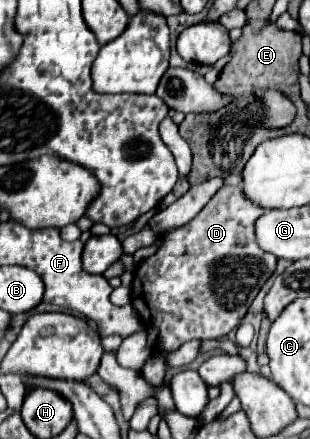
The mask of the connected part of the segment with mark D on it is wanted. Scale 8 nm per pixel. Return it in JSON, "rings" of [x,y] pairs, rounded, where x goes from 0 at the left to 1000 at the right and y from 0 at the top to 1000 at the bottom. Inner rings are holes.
{"rings":[[[723,421],[619,503],[606,503],[594,517],[523,531],[510,572],[445,599],[426,636],[426,695],[465,740],[510,749],[510,781],[497,809],[452,841],[458,859],[490,882],[529,877],[529,854],[548,841],[535,813],[581,786],[619,772],[710,772],[742,759],[742,749],[761,749],[774,727],[794,718],[819,672],[890,613],[897,590],[871,576],[852,576],[819,544],[819,503],[839,490],[845,472],[800,458],[781,444],[781,426]]]}

